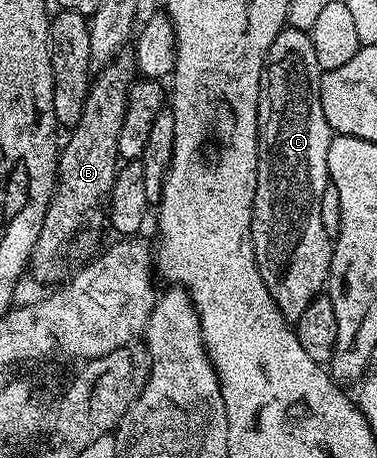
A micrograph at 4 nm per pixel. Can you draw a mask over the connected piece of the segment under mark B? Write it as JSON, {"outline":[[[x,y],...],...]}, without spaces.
{"outline":[[[124,51],[116,55],[115,58],[109,62],[109,64],[102,66],[94,74],[91,89],[87,93],[87,98],[85,99],[85,111],[81,111],[81,119],[77,124],[70,130],[71,138],[64,140],[62,142],[61,148],[59,150],[59,172],[55,174],[55,190],[53,195],[49,199],[49,207],[45,211],[45,223],[41,223],[41,235],[37,235],[37,243],[33,247],[31,252],[31,263],[29,266],[29,273],[32,273],[39,281],[55,281],[59,277],[59,272],[63,269],[63,256],[67,253],[67,244],[70,241],[74,242],[78,238],[81,230],[84,228],[83,220],[94,211],[95,208],[100,208],[101,202],[110,194],[111,188],[113,187],[113,179],[115,178],[115,170],[119,168],[121,164],[121,158],[119,152],[117,151],[117,135],[121,133],[121,123],[125,121],[125,107],[127,106],[127,96],[129,95],[129,87],[131,82],[136,80],[137,70],[135,67],[135,58],[130,52]]]}

